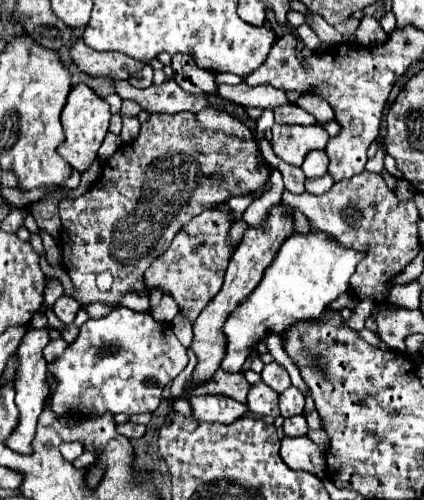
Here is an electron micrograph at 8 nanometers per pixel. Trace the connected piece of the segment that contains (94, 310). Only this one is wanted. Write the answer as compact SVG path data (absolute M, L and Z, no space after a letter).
M93 302L93 304L85 306L85 308L87 308L91 318L101 318L101 316L105 316L105 314L109 314L113 310L113 306L107 306L107 304L101 304L101 302Z

